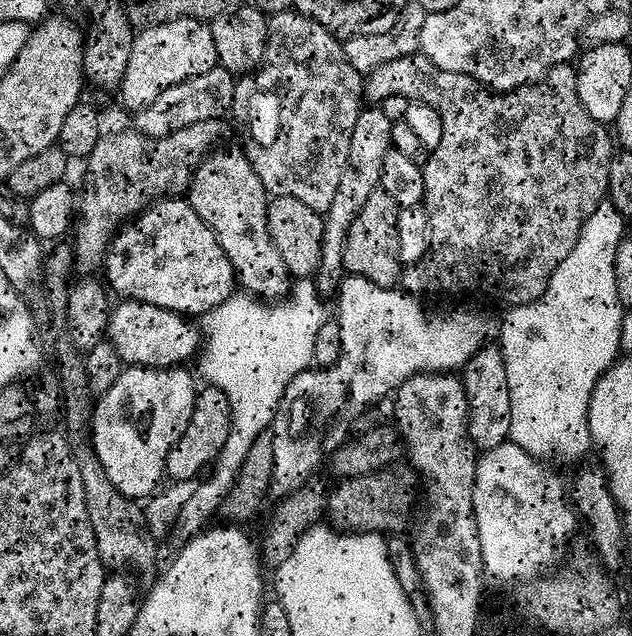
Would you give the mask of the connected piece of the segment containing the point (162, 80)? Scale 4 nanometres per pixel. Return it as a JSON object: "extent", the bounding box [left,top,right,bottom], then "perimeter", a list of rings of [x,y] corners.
{"extent":[118,16,216,110],"perimeter":[[[182,16],[180,20],[166,20],[152,28],[144,28],[133,42],[133,54],[129,54],[129,67],[125,70],[123,85],[118,95],[130,110],[149,107],[162,92],[174,84],[185,82],[205,70],[216,67],[215,47],[210,27],[202,20]]]}

